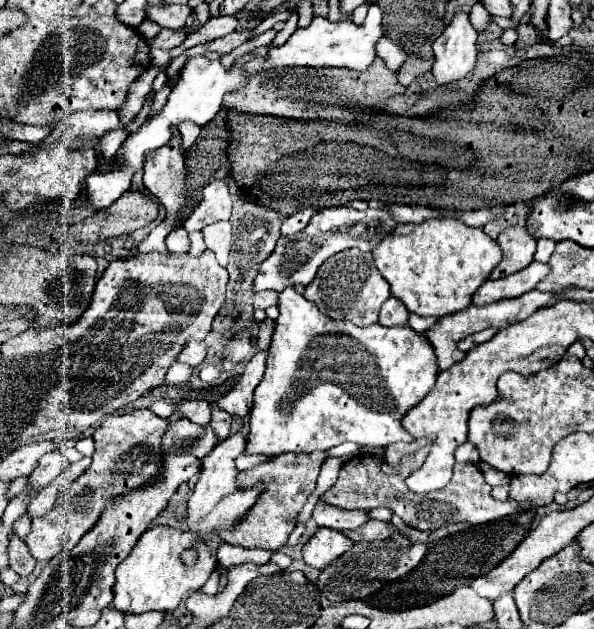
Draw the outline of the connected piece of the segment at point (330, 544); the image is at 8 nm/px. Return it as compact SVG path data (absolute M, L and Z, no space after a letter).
M318 528L318 532L310 538L310 542L302 546L302 556L308 566L322 572L324 568L330 566L332 560L336 560L350 548L352 542L342 532Z

